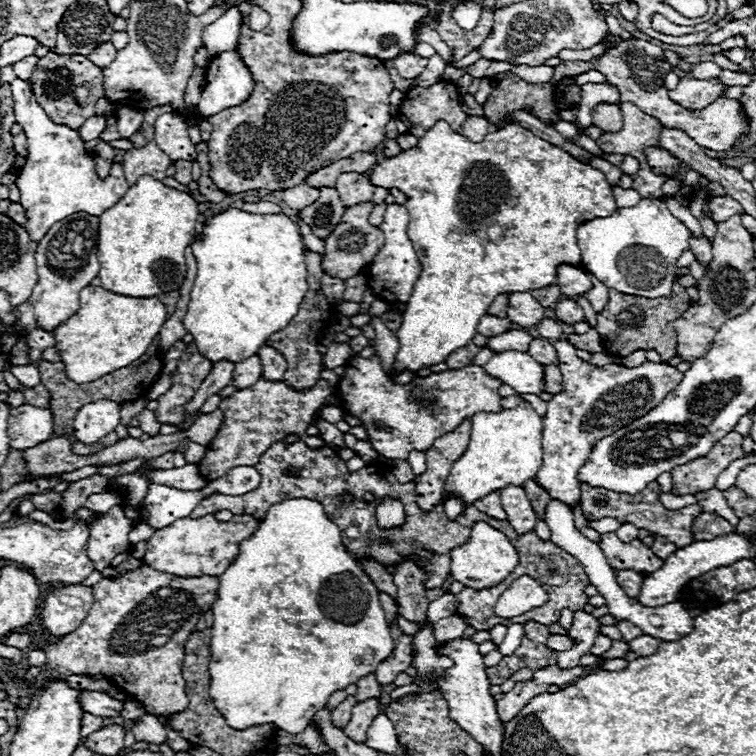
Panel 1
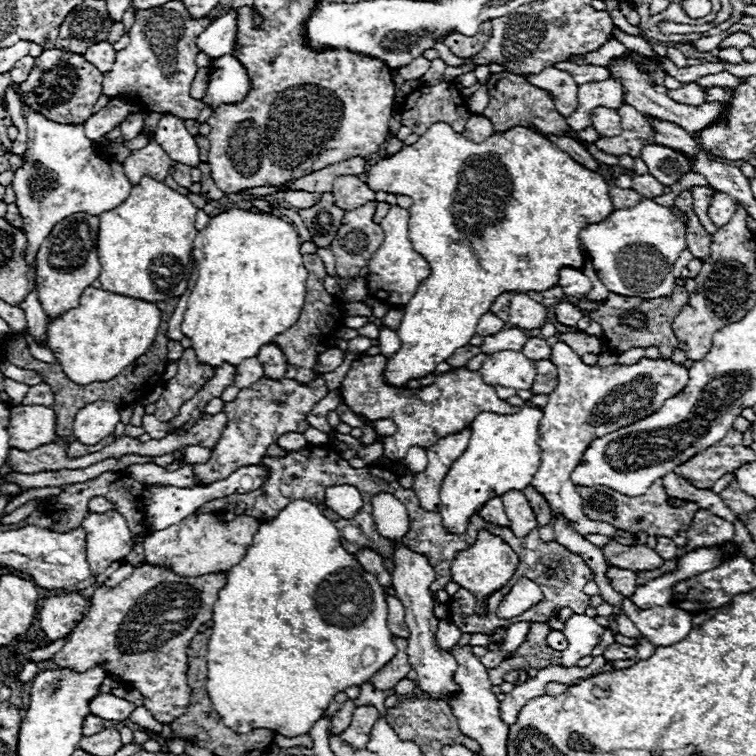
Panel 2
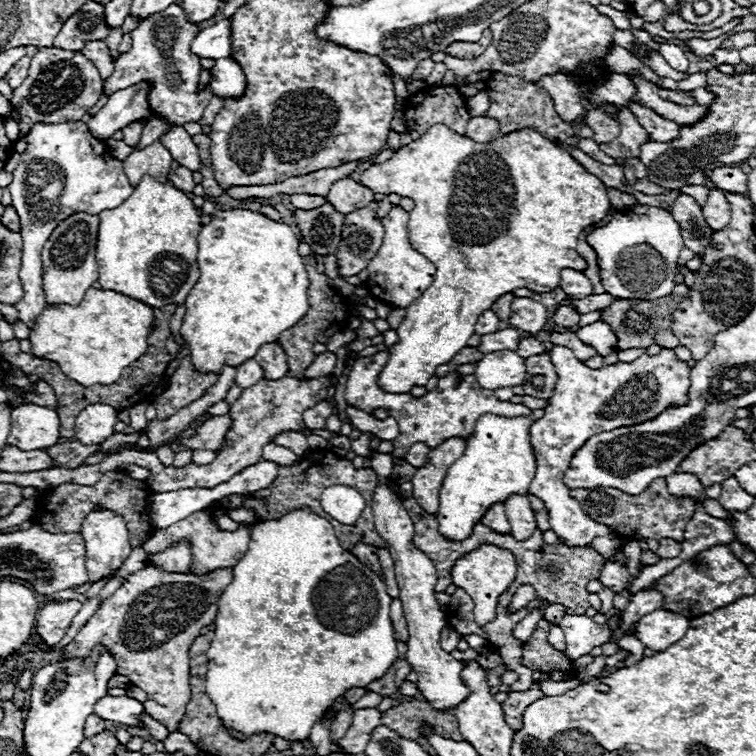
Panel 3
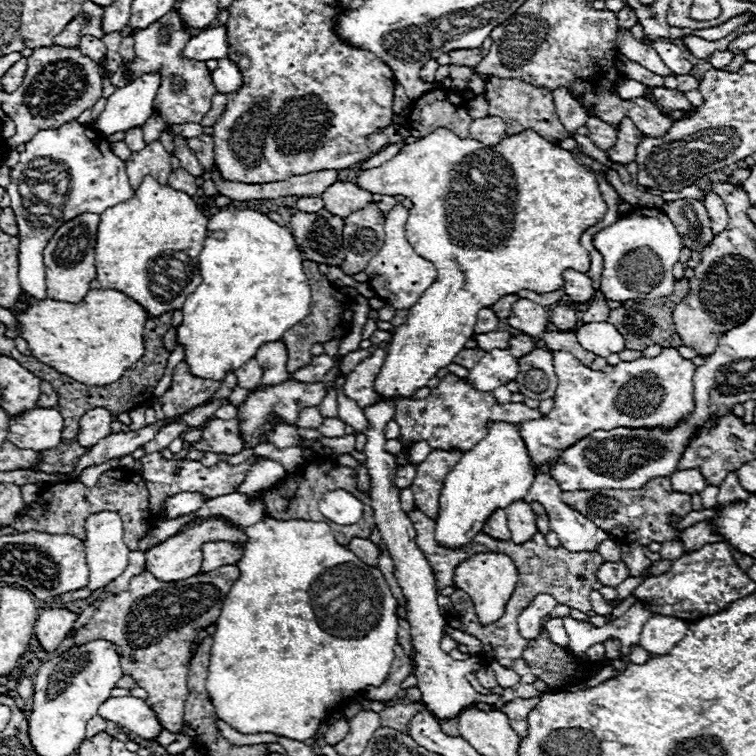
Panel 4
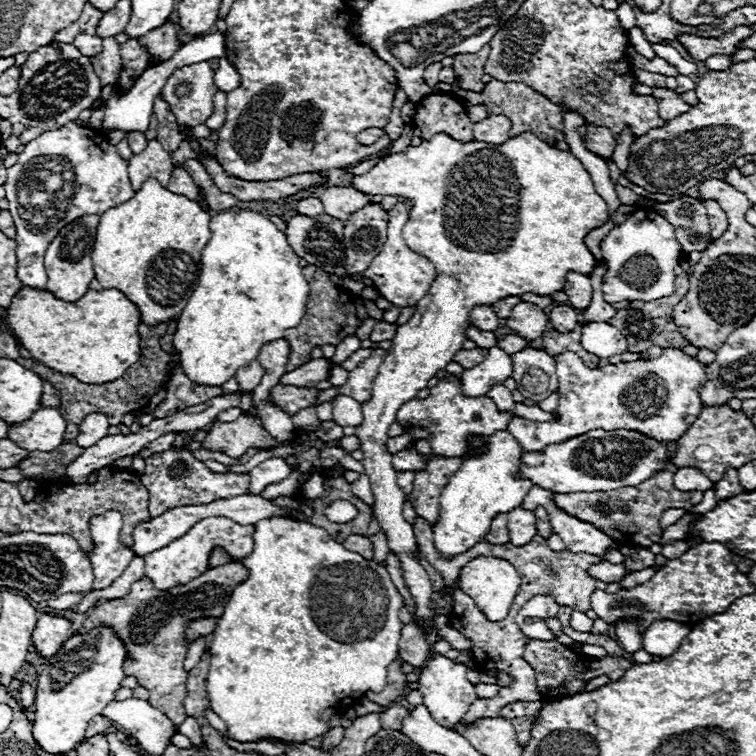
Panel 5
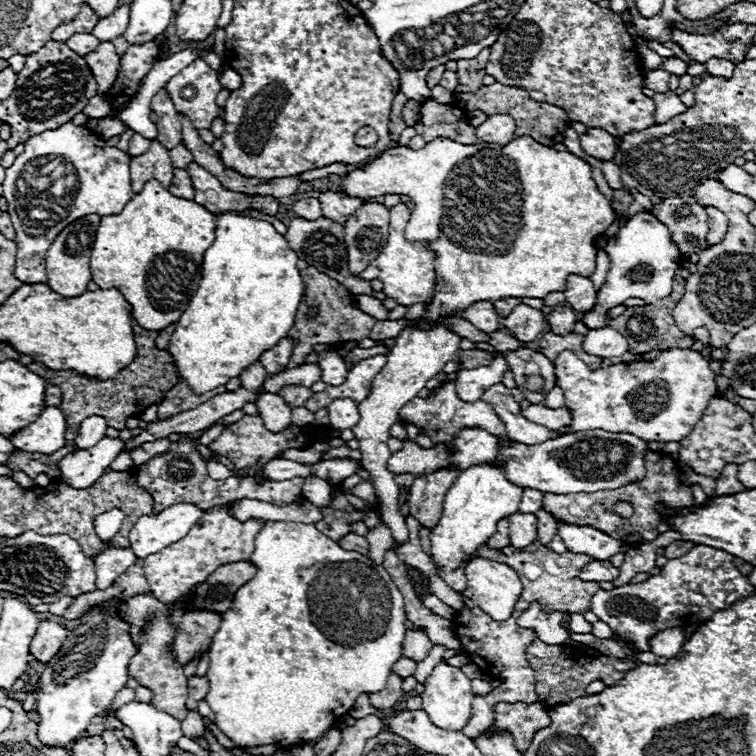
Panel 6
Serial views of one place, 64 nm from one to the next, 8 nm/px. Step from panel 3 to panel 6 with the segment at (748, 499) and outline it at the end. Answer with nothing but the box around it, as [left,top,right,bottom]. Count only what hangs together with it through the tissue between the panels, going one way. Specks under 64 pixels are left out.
[716,464,744,496]

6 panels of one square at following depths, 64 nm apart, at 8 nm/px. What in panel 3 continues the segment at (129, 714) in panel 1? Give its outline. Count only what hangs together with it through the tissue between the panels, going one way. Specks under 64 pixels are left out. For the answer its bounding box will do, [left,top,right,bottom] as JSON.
[144,714,168,740]

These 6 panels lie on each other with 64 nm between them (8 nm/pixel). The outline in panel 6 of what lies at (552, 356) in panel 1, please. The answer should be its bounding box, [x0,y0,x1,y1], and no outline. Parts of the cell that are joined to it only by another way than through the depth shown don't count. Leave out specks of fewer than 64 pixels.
[488,332,520,352]

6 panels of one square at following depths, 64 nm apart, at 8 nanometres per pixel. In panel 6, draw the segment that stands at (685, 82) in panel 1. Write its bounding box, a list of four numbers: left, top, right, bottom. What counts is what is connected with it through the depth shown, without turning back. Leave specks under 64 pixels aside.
[654,92,686,124]

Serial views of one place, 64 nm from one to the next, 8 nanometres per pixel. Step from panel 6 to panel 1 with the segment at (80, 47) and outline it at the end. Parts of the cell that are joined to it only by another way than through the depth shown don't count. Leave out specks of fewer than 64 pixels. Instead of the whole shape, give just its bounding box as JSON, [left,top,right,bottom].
[88,42,116,68]

